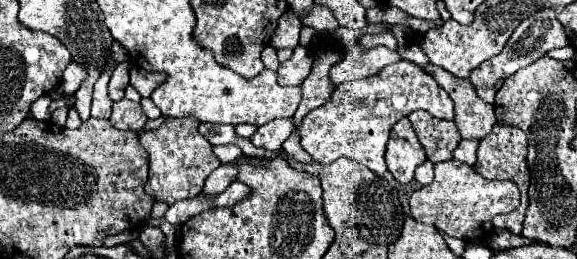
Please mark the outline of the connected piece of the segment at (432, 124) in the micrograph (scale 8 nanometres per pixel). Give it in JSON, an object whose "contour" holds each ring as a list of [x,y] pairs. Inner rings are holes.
{"contour":[[[413,111],[409,115],[409,121],[431,163],[447,161],[453,157],[453,151],[457,149],[457,145],[461,141],[453,121],[435,119],[427,111]]]}

